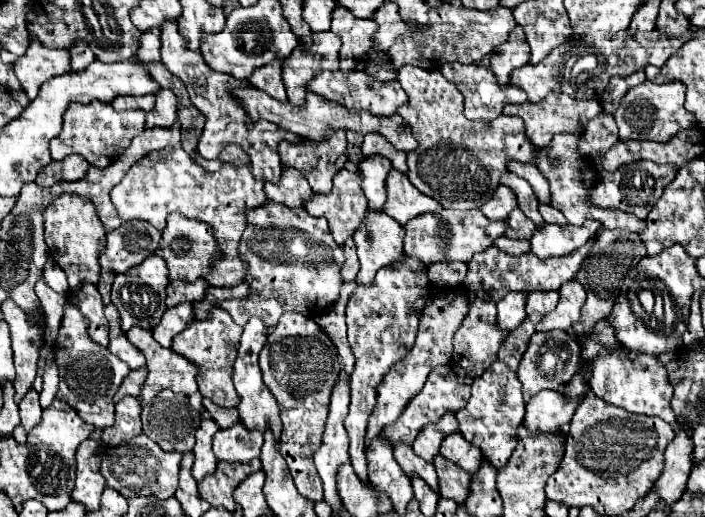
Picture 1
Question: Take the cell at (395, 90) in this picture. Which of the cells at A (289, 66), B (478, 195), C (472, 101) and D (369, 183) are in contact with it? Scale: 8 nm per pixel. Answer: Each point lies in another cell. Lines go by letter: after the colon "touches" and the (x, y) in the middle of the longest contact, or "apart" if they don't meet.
A: touches (320, 72)
B: touches (406, 95)
C: apart
D: apart

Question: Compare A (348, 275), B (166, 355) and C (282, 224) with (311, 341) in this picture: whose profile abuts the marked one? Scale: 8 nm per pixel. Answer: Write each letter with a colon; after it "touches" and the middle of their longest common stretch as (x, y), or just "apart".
A: apart
B: apart
C: touches (288, 312)

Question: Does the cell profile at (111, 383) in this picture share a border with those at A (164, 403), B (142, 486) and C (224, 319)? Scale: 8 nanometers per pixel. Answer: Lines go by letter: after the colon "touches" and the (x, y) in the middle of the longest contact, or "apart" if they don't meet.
A: apart
B: apart
C: apart

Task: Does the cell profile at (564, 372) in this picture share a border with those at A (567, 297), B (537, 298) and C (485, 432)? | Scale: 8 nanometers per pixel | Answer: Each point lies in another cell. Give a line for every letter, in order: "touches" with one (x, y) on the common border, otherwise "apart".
A: touches (554, 329)
B: apart
C: touches (521, 387)

